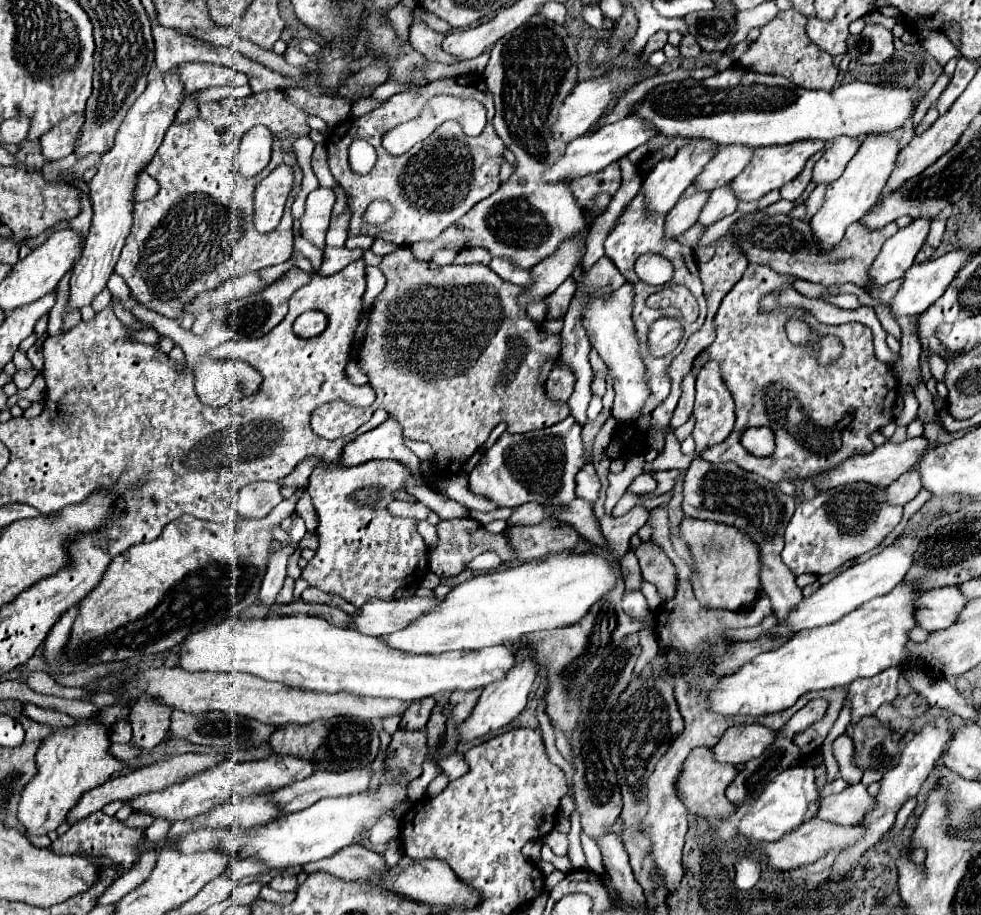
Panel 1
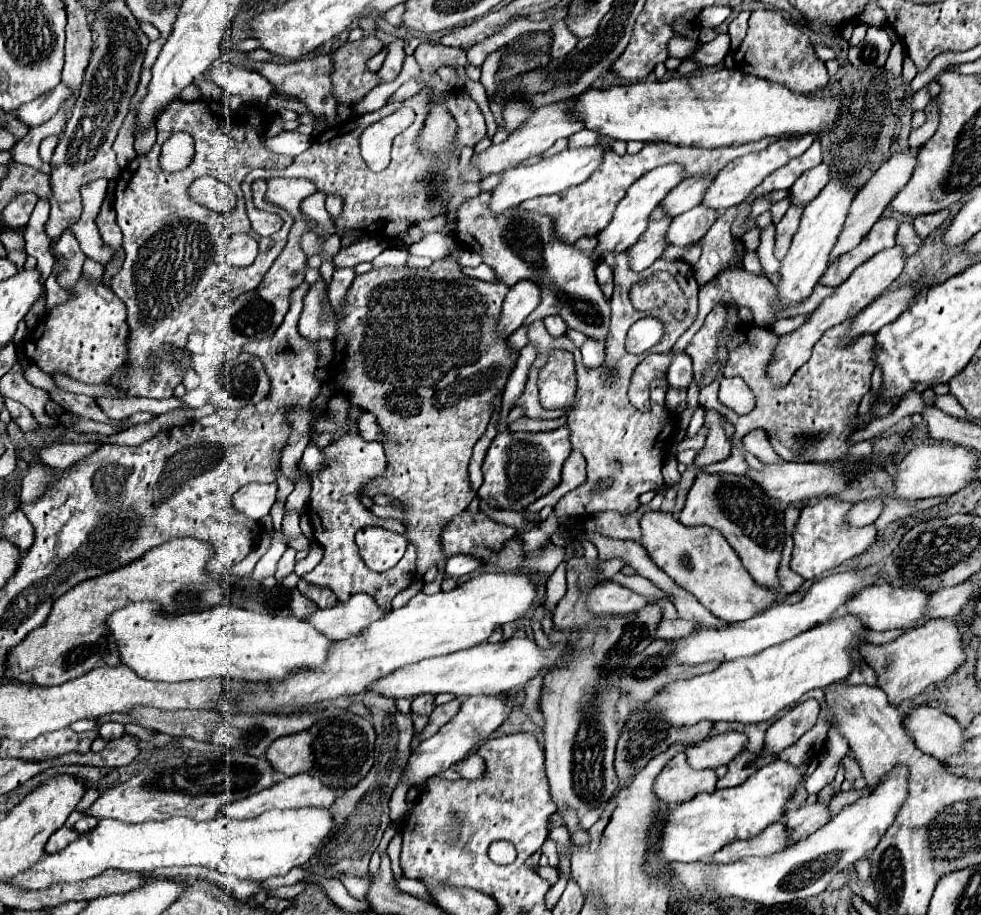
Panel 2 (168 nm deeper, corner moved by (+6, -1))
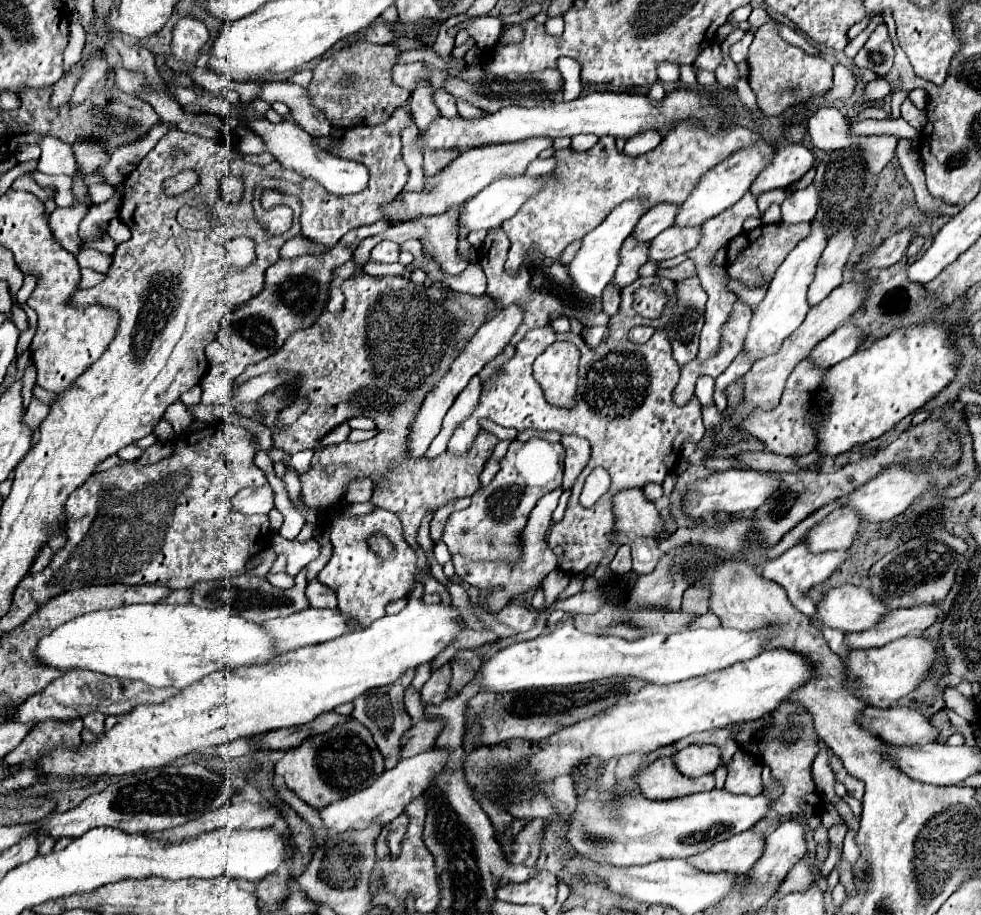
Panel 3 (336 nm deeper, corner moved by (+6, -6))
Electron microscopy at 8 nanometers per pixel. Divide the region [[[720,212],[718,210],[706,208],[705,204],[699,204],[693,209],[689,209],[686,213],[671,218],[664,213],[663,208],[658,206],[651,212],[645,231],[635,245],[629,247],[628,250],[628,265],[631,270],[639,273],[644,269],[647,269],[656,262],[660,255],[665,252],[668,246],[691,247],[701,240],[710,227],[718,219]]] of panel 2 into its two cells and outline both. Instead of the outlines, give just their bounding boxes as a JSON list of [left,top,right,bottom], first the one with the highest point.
[[665,204,719,247],[628,206,671,273]]

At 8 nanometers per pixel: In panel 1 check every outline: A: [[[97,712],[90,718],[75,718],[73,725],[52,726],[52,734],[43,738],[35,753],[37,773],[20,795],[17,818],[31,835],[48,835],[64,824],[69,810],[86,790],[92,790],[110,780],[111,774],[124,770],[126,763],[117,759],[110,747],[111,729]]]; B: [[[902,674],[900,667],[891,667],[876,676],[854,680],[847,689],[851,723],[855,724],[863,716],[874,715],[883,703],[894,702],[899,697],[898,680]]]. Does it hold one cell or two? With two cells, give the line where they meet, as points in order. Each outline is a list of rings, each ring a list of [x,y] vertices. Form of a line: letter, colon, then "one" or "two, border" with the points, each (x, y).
A: one
B: one

